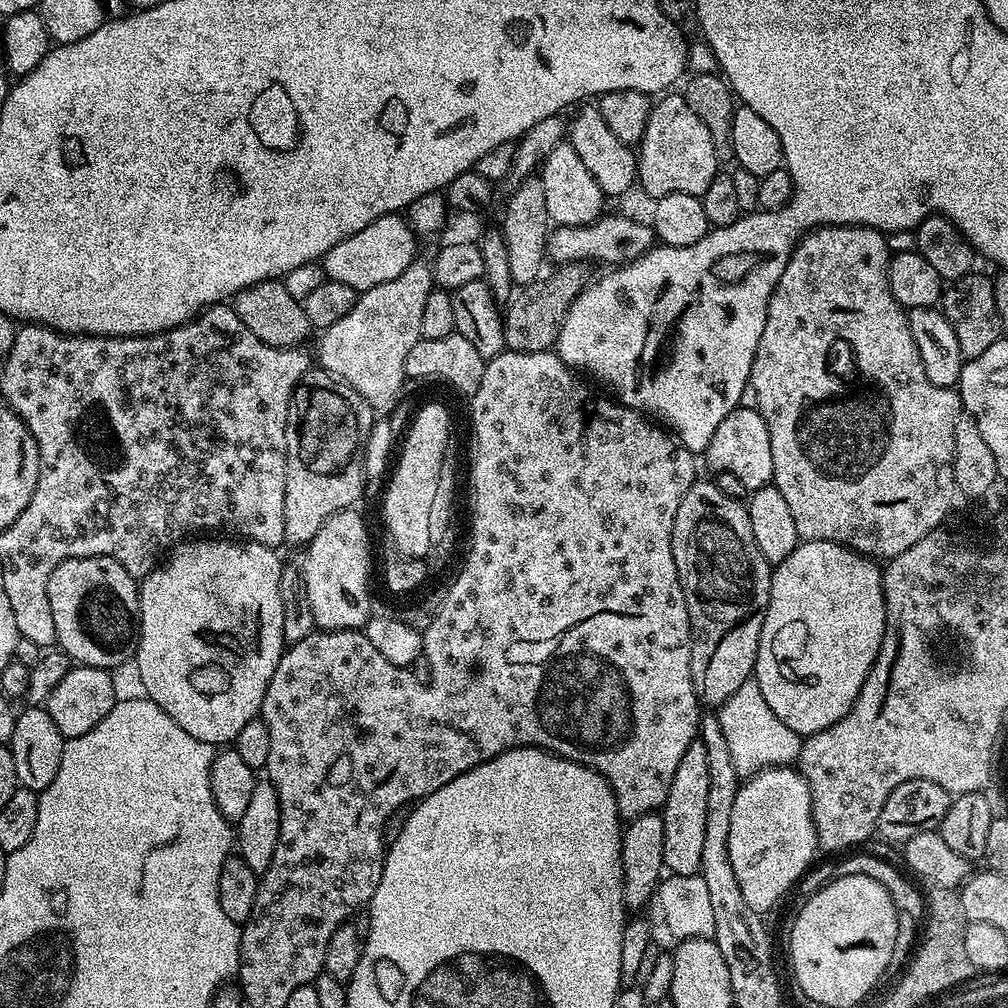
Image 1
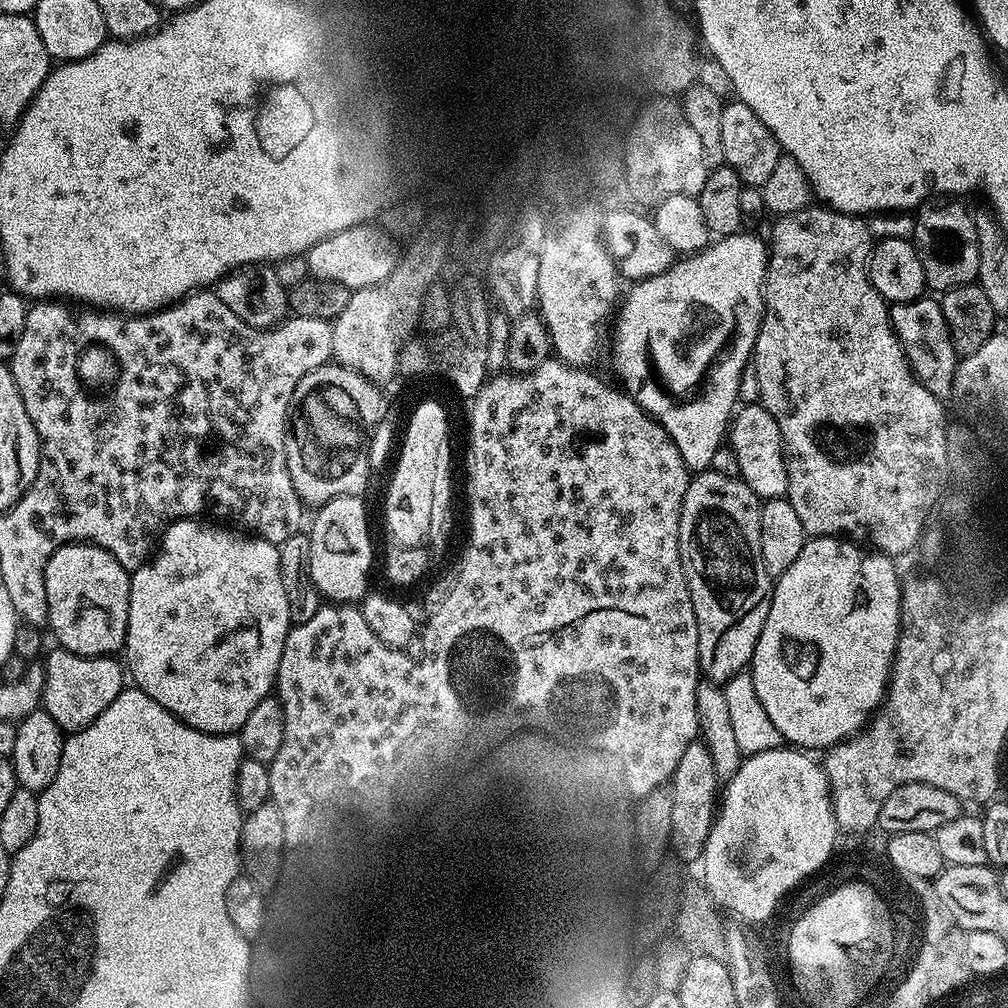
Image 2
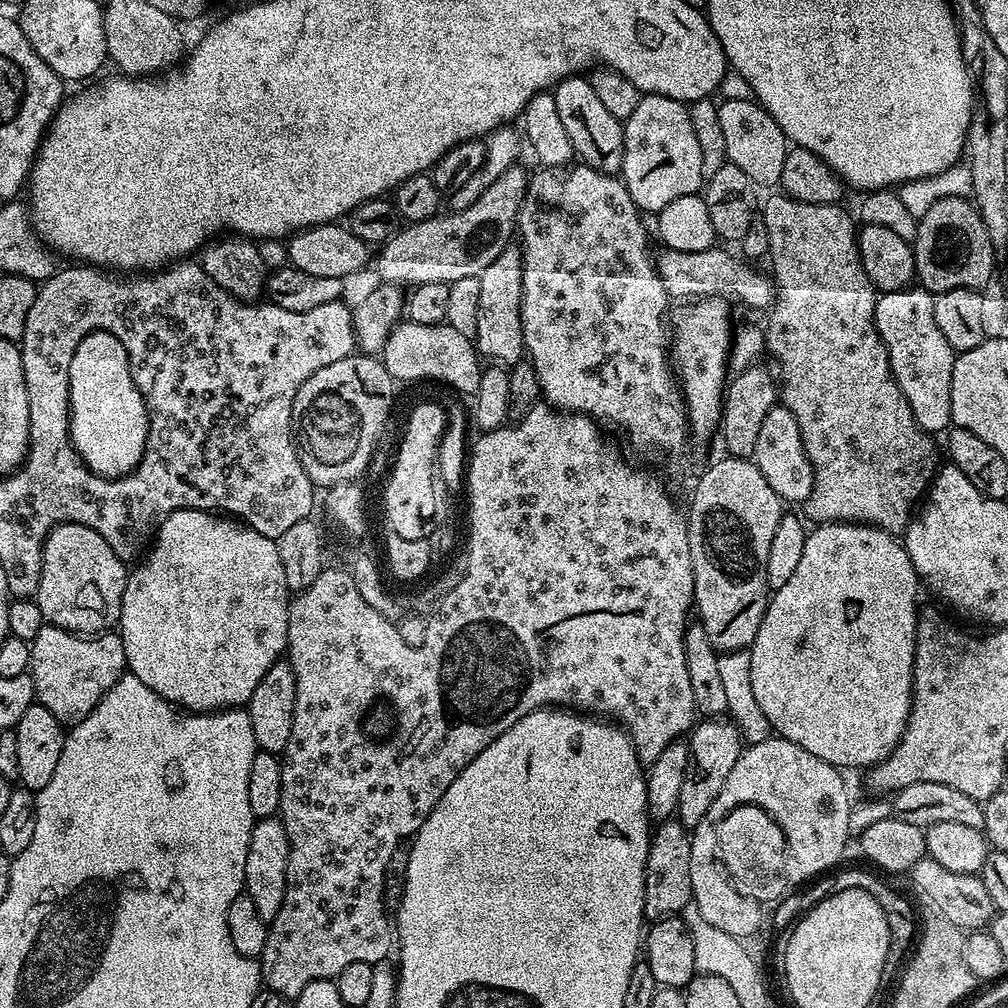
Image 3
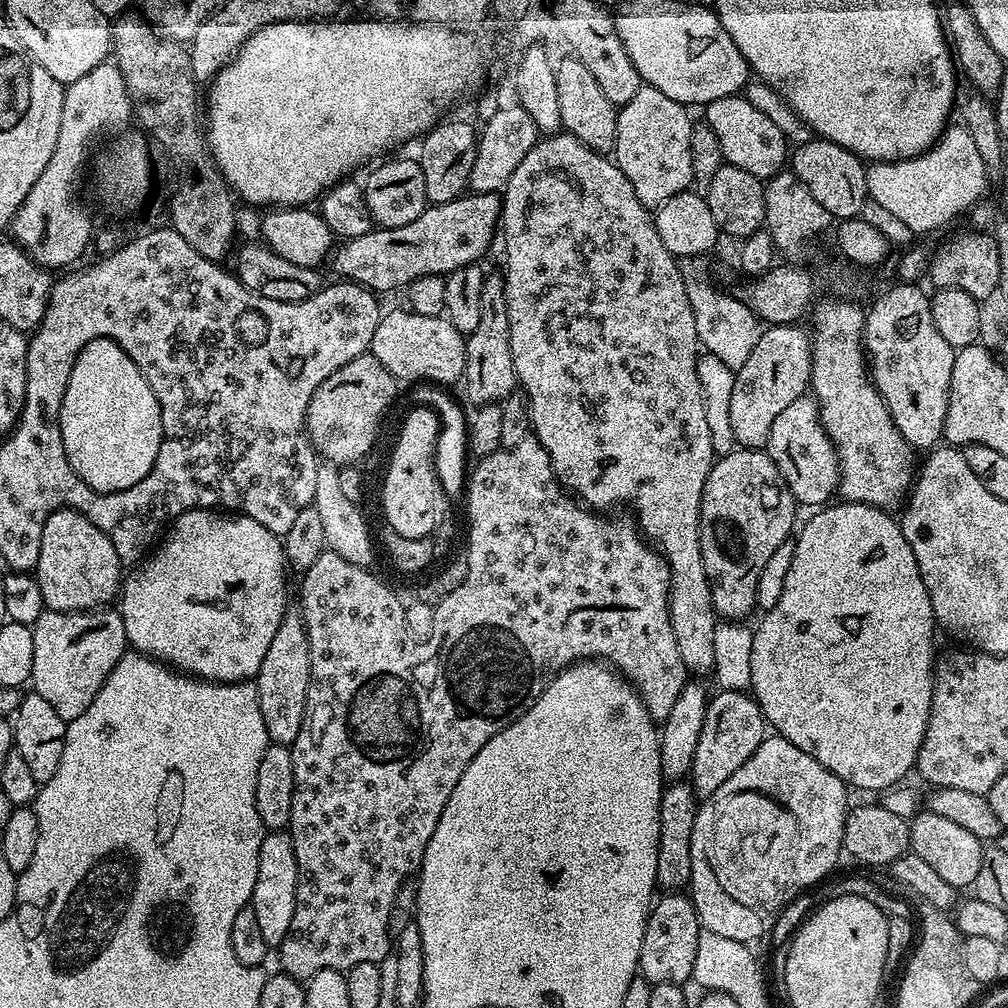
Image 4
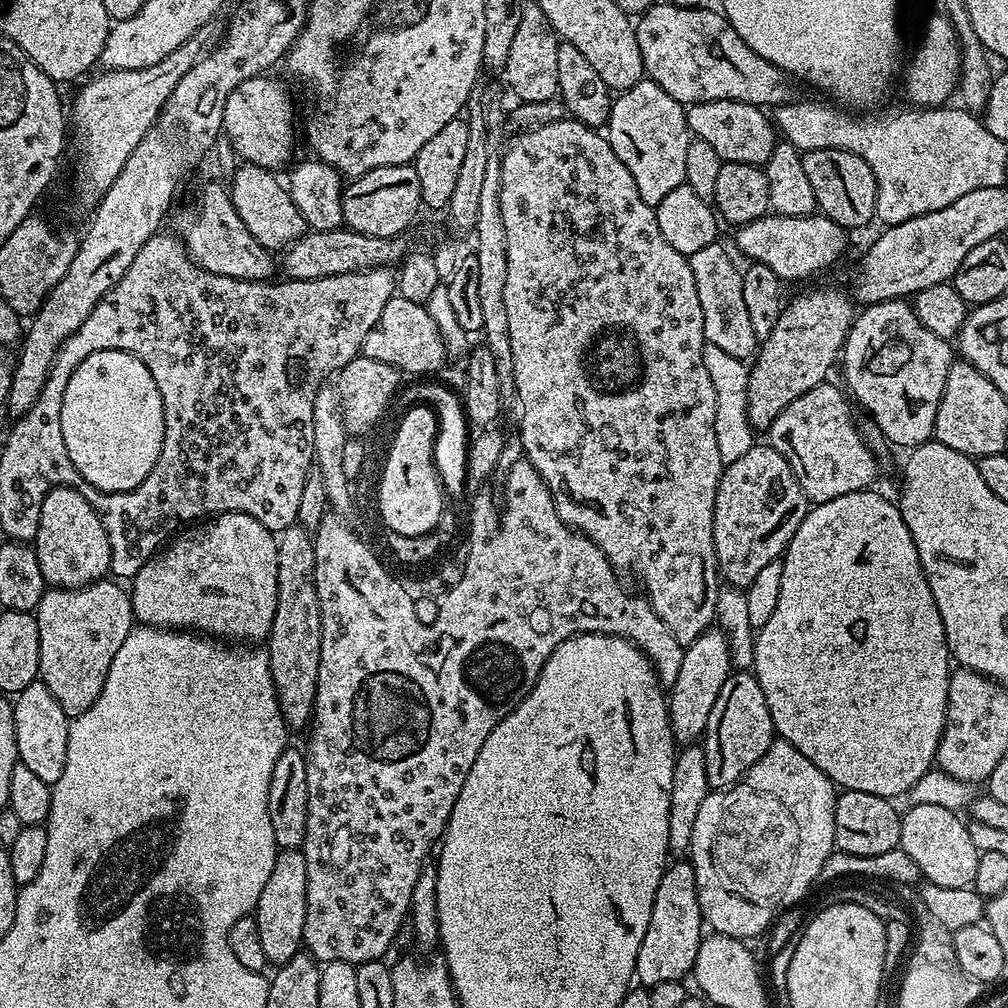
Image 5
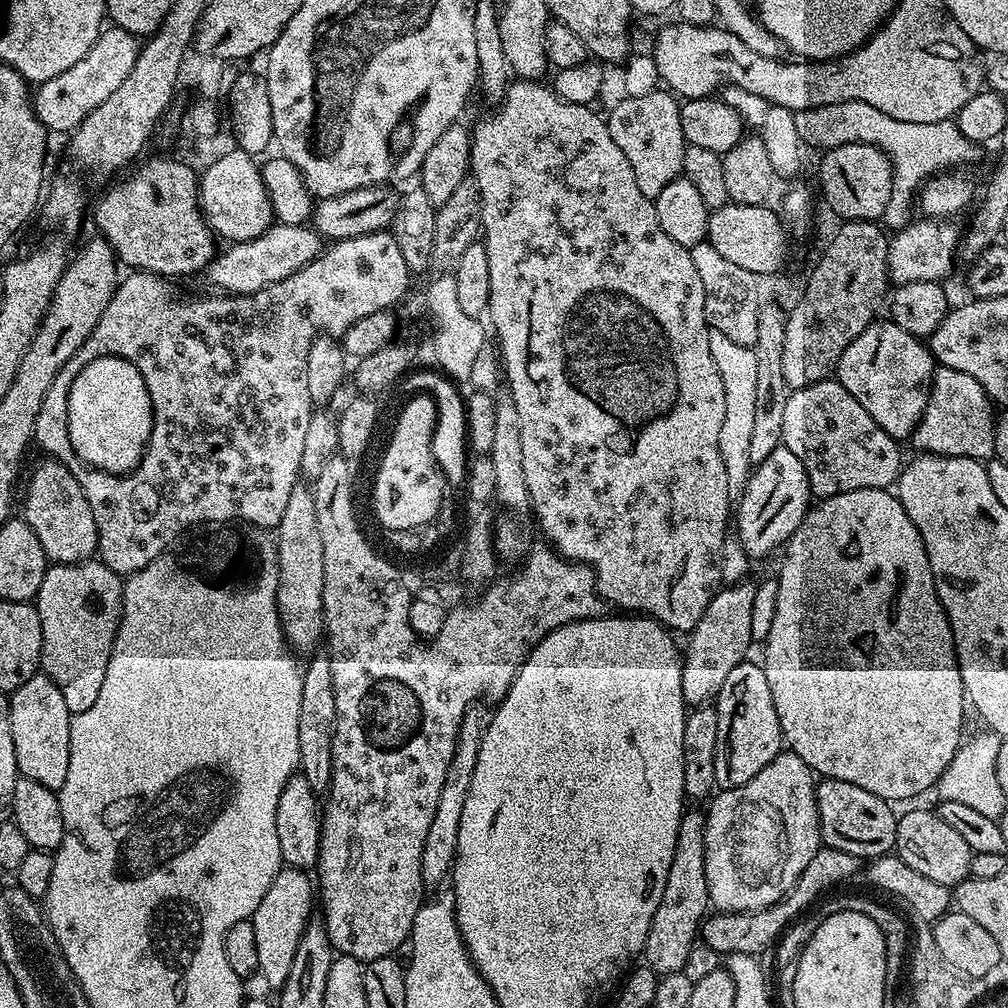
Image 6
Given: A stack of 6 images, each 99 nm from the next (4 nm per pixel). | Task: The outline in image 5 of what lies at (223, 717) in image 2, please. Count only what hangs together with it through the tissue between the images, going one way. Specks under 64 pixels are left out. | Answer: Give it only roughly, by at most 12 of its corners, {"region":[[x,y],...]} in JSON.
{"region":[[250,514],[185,527],[132,577],[133,617],[267,641],[276,536]]}

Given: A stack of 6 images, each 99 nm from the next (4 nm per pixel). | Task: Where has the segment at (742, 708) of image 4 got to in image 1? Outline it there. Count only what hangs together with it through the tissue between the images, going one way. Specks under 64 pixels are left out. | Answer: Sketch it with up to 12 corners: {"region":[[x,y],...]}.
{"region":[[706,746],[678,762],[664,818],[664,867],[697,875],[710,778]]}

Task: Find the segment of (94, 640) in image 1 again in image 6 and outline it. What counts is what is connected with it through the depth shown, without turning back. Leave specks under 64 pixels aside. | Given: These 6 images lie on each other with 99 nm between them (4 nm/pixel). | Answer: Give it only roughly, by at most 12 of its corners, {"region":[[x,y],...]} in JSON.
{"region":[[51,458],[28,480],[24,519],[52,564],[98,552],[94,510]]}

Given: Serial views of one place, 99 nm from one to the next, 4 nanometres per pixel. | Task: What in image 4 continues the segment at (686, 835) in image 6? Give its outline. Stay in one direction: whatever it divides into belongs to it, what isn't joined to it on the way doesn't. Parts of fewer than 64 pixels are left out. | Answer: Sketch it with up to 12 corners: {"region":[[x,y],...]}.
{"region":[[691,895],[651,905],[638,972],[651,985],[692,980],[702,925]]}

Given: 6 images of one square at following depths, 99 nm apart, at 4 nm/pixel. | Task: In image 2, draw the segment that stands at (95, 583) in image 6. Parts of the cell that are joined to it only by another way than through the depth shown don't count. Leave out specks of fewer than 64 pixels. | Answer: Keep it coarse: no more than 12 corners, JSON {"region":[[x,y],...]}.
{"region":[[59,646],[44,665],[43,711],[65,734],[90,726],[126,687],[112,656]]}

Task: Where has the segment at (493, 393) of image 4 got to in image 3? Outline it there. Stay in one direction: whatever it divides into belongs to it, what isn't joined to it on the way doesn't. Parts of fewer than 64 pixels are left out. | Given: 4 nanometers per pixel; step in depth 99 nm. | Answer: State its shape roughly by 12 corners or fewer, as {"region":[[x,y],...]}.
{"region":[[509,246],[480,272],[476,351],[525,359],[524,254]]}

